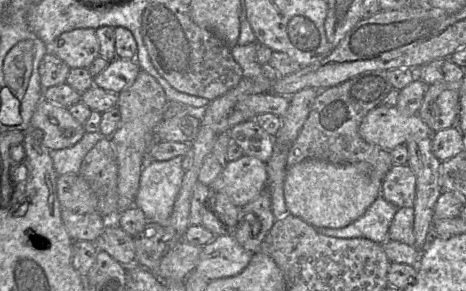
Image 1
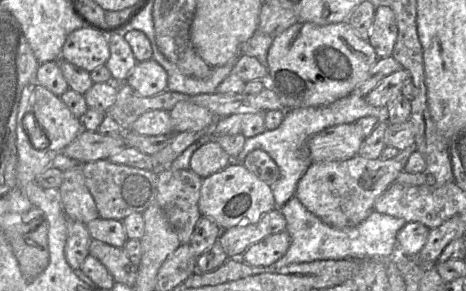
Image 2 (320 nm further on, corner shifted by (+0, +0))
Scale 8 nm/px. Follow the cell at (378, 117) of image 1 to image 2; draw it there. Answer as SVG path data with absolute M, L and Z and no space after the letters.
M355 123L331 126L308 139L308 155L311 162L346 160L358 154L365 138Z

